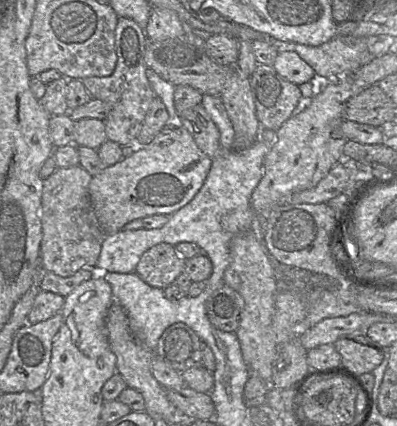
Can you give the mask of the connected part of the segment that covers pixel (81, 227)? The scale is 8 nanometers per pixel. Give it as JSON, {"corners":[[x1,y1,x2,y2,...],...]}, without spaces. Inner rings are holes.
{"corners":[[81,166,58,167,43,180,41,196,42,241,40,266,45,271,69,277,82,268,94,268,107,237,101,228,89,195,92,176]]}

